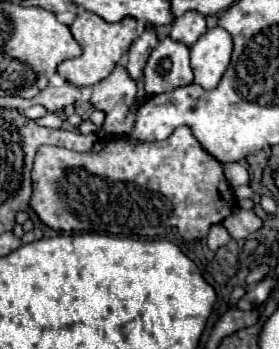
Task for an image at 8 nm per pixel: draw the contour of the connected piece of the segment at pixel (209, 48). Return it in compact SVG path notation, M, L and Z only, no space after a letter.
M222 27L208 29L190 47L194 83L198 83L206 91L214 89L230 65L230 55L232 55L230 33Z

